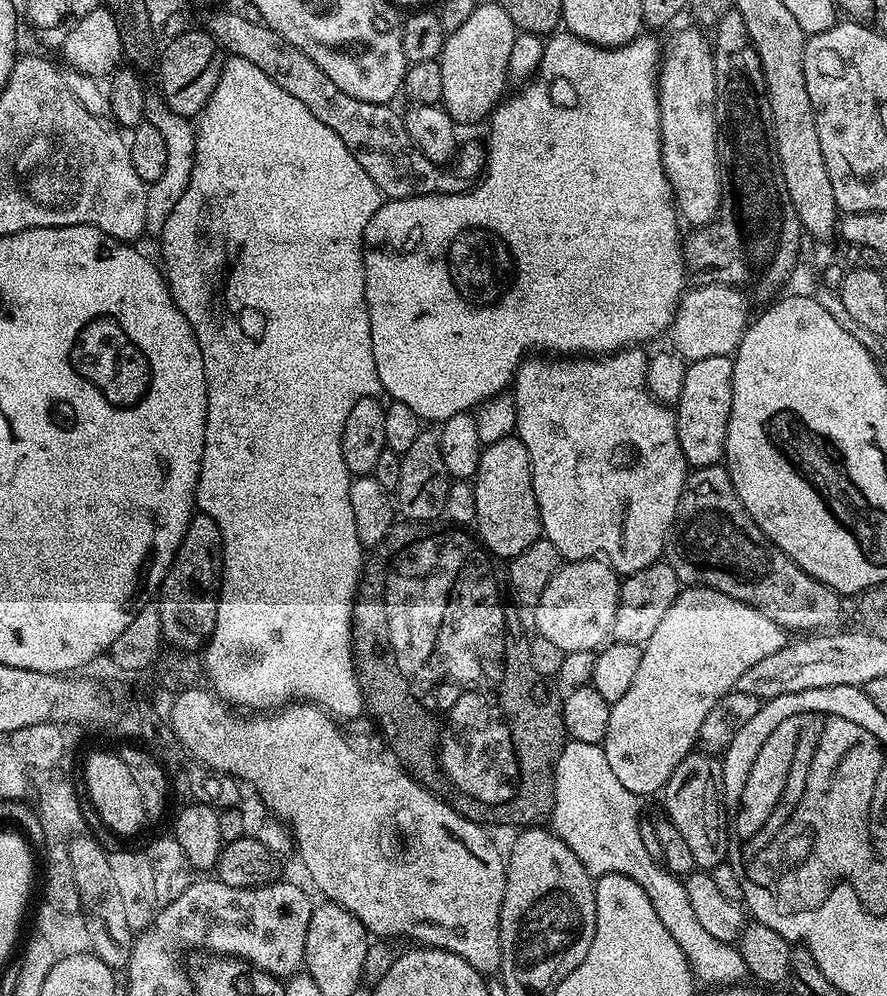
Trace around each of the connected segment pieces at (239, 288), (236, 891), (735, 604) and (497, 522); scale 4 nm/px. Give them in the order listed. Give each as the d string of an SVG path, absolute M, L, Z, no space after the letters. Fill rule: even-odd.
M232 58L225 63L224 72L220 75L218 86L214 90L212 97L208 99L208 104L199 117L198 123L200 123L200 126L198 124L198 131L196 132L196 153L194 154L193 173L190 174L189 185L186 186L182 198L178 200L178 204L174 206L174 210L170 211L170 216L166 218L165 228L159 234L158 243L160 243L160 256L164 259L165 265L163 264L163 267L166 269L168 289L172 291L172 297L176 305L179 306L180 313L190 322L190 326L196 335L198 346L202 350L202 366L204 367L206 386L208 387L208 413L206 414L204 453L202 454L202 462L200 463L200 477L196 483L195 507L203 515L214 518L214 522L222 534L224 554L222 557L220 599L216 602L216 625L212 631L212 639L208 641L206 651L203 653L203 656L205 655L204 668L208 671L209 682L207 681L207 683L210 685L211 691L221 701L227 702L229 705L241 704L244 708L252 708L248 710L275 710L289 702L302 701L313 702L315 705L324 707L336 718L341 718L340 716L356 716L360 711L365 711L366 705L364 694L359 686L359 678L356 677L355 662L352 659L353 616L348 613L348 609L353 607L348 601L349 593L352 592L352 583L356 576L357 566L356 538L353 535L353 526L350 522L350 518L352 517L352 511L350 510L350 486L354 477L349 472L346 462L342 458L342 446L340 443L342 442L342 430L344 429L346 417L350 415L350 410L353 408L354 402L358 402L358 398L366 398L367 396L379 397L382 392L380 379L378 378L378 366L374 366L374 350L372 349L372 335L370 334L370 314L368 313L366 290L364 289L364 254L362 251L364 231L372 215L379 210L382 197L378 186L374 186L374 182L370 182L370 174L366 174L366 170L362 170L362 166L358 166L354 154L350 154L350 150L344 145L342 138L338 138L338 134L334 134L334 130L330 130L330 126L322 126L322 122L318 122L318 118L314 118L314 114L310 114L310 110L306 110L306 106L302 106L302 102L298 102L298 98L290 98L290 94L286 94L286 90L282 90L282 86L278 86L270 77L262 74L262 70L258 70L258 66L254 66L250 62Z
M219 878L197 879L188 885L179 898L174 898L170 906L155 913L156 928L168 940L177 940L192 948L205 948L203 951L208 954L238 956L277 978L297 975L304 963L306 930L314 904L313 901L308 901L307 894L298 885L280 883L264 884L261 888L235 888L226 886Z
M685 587L670 610L666 610L666 618L662 618L658 630L654 630L647 644L643 645L642 666L638 666L638 674L630 690L618 698L610 714L610 726L606 730L602 747L606 762L610 762L610 770L614 770L618 782L622 782L622 786L626 786L626 790L633 792L637 798L644 798L647 792L659 793L670 774L674 774L676 767L697 747L706 714L714 710L716 703L727 692L739 685L742 674L746 674L750 666L782 650L786 645L784 636L785 629L770 622L762 613L746 606L741 600L730 598L712 588Z
M508 435L487 445L481 451L478 470L474 477L474 498L474 528L480 531L479 539L487 551L489 548L496 556L511 558L522 554L526 546L541 539L540 511L534 494L532 463L519 436Z

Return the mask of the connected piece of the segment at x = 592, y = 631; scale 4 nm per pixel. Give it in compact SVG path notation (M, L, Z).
M601 560L565 563L552 575L546 590L542 590L534 605L539 639L549 640L563 652L599 649L612 631L614 614L620 601L621 583L618 573Z

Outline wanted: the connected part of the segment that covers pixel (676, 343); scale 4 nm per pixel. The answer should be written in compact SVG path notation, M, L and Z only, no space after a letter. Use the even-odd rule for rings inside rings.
M699 286L681 299L676 317L672 320L671 347L685 361L691 362L715 356L732 356L750 323L743 291L732 286Z

